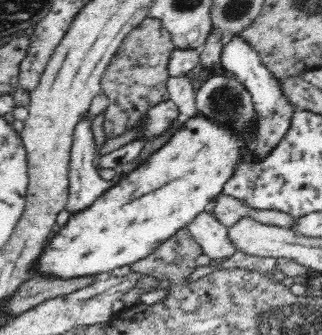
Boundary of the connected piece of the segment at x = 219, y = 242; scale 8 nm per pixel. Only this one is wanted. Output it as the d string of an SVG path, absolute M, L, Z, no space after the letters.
M207 209L199 213L186 227L190 236L202 246L203 253L211 259L228 258L237 252L236 244L228 236L228 228Z

